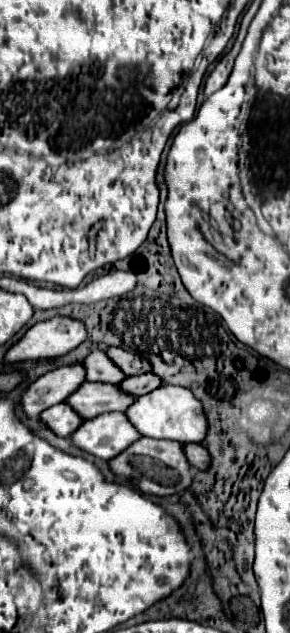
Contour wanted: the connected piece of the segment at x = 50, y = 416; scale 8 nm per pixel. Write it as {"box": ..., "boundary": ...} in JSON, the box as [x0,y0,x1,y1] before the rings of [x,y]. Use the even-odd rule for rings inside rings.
{"box":[40,403,84,437],"boundary":[[[60,403],[60,405],[54,405],[52,409],[46,409],[40,417],[60,437],[70,437],[84,423],[84,419],[66,403]]]}

